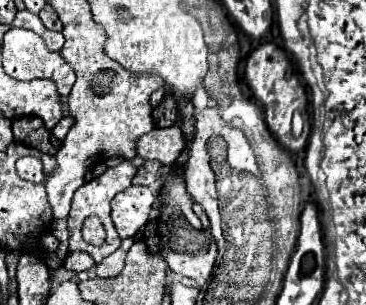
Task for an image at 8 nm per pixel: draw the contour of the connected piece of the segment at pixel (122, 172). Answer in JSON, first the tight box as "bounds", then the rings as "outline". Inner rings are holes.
{"bounds":[67,161,139,263],"outline":[[[123,161],[123,163],[115,165],[115,167],[109,167],[103,175],[99,175],[99,177],[95,177],[95,179],[87,181],[83,187],[77,189],[77,193],[75,193],[75,197],[73,197],[73,205],[71,205],[69,217],[67,217],[67,229],[69,229],[69,233],[71,233],[71,237],[69,237],[69,251],[85,251],[85,253],[89,253],[89,255],[99,263],[99,261],[103,261],[107,255],[111,255],[113,251],[119,249],[121,237],[117,235],[117,231],[115,231],[115,227],[113,227],[111,215],[109,215],[109,203],[111,203],[111,199],[113,199],[117,193],[125,191],[125,189],[131,185],[131,179],[135,177],[137,171],[139,171],[137,165],[133,165],[131,161]],[[89,215],[97,215],[97,217],[103,221],[105,229],[107,229],[107,239],[105,239],[105,243],[99,245],[99,247],[87,243],[87,241],[81,237],[81,225],[83,225],[83,221],[85,221]]]}

